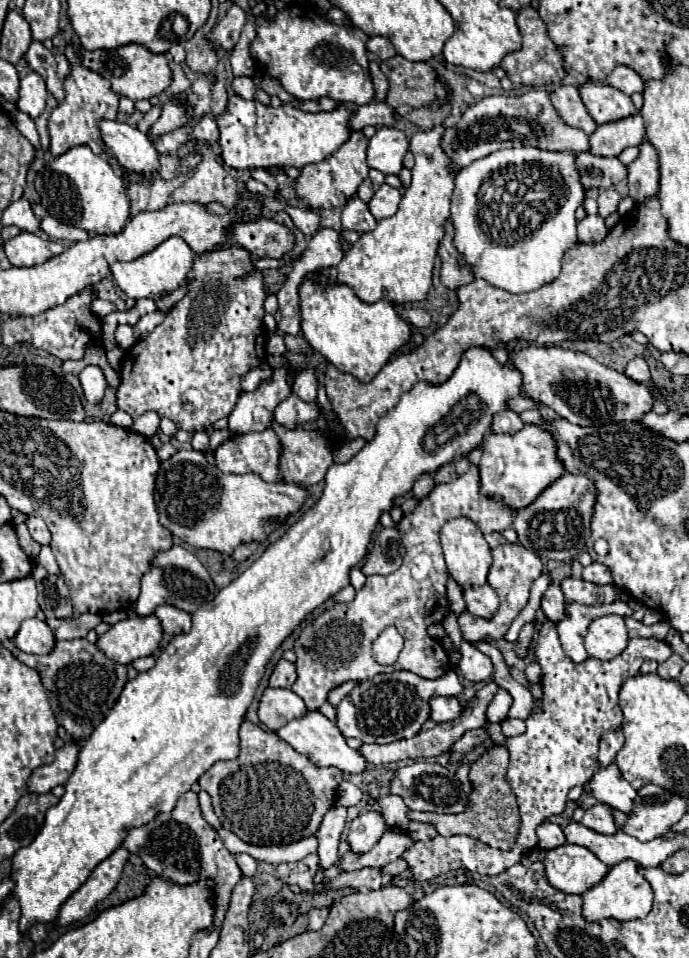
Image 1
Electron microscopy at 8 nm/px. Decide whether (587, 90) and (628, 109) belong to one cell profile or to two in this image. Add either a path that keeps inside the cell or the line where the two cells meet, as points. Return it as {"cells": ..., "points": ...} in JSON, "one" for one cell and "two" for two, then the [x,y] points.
{"cells":"one","points":[[618,112]]}

